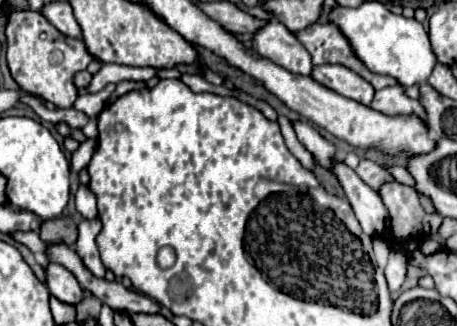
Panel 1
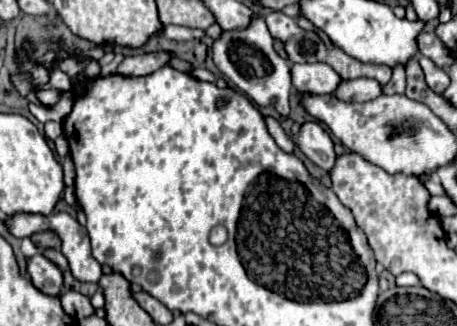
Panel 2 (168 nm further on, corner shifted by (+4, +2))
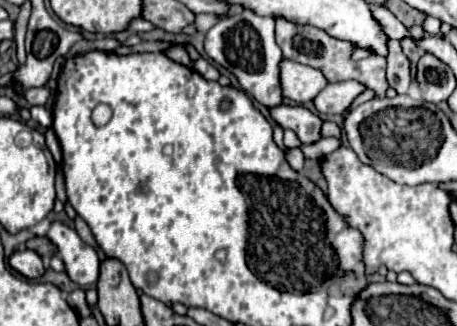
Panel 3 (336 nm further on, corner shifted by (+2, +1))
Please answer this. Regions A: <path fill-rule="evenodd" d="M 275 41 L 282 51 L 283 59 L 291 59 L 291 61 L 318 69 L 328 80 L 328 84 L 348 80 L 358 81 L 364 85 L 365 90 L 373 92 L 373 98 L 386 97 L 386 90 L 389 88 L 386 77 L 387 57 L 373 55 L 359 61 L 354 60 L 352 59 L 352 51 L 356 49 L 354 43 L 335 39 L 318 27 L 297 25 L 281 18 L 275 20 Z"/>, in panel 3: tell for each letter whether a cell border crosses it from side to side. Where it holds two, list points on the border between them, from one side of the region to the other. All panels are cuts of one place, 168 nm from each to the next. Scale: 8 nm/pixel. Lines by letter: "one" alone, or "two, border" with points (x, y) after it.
A: one

